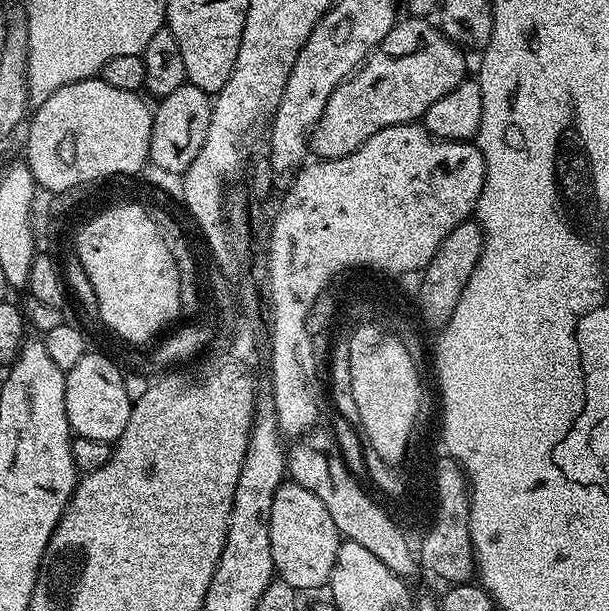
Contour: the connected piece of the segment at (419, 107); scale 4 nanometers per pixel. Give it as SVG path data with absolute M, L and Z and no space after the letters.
M411 16L396 21L395 27L368 54L359 69L353 71L347 79L329 96L329 104L325 104L325 112L321 112L321 120L311 129L309 150L316 159L340 158L349 156L349 152L357 152L369 136L381 132L390 126L406 126L415 124L422 119L423 113L445 92L453 92L457 84L467 77L467 58L463 55L464 47L458 41L452 40L439 29L434 21L427 16Z

